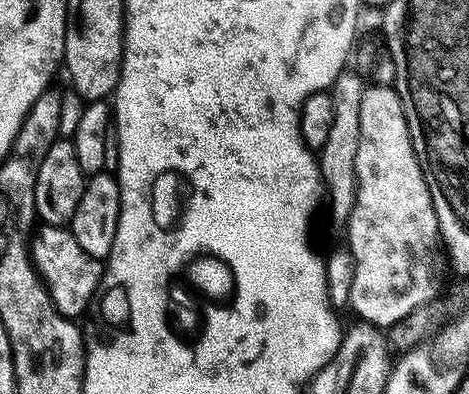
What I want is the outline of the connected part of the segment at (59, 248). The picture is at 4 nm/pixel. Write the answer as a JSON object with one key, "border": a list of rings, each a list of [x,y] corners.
{"border":[[[63,226],[40,227],[33,236],[31,256],[39,277],[47,285],[51,301],[62,316],[79,318],[82,312],[86,313],[90,309],[95,292],[99,289],[105,264],[104,261],[93,258],[93,254],[85,254],[70,230]]]}

